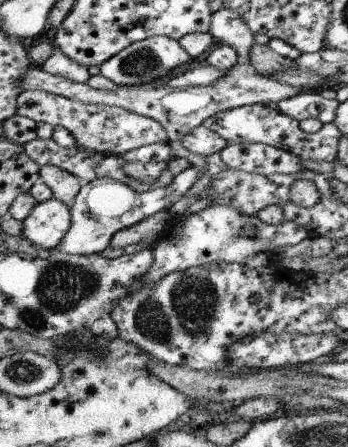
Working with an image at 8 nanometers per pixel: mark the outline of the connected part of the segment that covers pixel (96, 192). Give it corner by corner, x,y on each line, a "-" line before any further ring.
190,166
179,175
175,176
168,189
155,186
147,192
137,192
130,186
112,178
100,178
85,183
79,189
70,207
71,220
69,230
58,244
61,251
69,254
90,255
102,254
109,246
111,237
116,231
129,227
141,220
145,220
151,214
157,214
159,210
169,209
175,200
183,197
202,174
205,169

